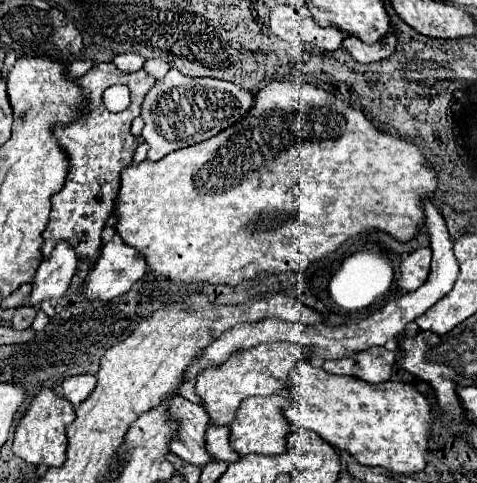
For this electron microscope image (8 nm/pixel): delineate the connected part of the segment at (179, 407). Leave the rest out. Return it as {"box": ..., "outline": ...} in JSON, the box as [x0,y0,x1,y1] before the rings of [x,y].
{"box":[168,395,212,465],"outline":[[[174,395],[168,401],[168,417],[178,425],[176,435],[170,439],[170,451],[194,465],[206,465],[212,461],[204,449],[204,431],[208,427],[204,407]]]}

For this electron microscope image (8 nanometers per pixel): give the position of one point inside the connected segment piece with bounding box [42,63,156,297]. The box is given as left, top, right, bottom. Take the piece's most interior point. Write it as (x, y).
(99, 144)

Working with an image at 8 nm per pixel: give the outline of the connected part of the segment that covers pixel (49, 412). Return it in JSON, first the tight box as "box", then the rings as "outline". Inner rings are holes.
{"box":[14,387,76,467],"outline":[[[42,387],[38,395],[30,401],[28,409],[24,411],[22,419],[16,425],[14,433],[14,453],[32,465],[48,465],[48,467],[60,467],[66,459],[66,425],[70,425],[76,419],[74,407],[60,395],[56,395],[52,389]]]}

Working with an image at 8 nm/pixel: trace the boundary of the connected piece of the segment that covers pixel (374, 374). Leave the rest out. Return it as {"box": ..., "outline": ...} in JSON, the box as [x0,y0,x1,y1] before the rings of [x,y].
{"box":[322,347,394,383],"outline":[[[370,347],[368,351],[360,351],[358,355],[350,355],[336,361],[324,361],[322,369],[336,375],[360,377],[368,383],[382,383],[390,379],[394,359],[394,353],[386,347]]]}

